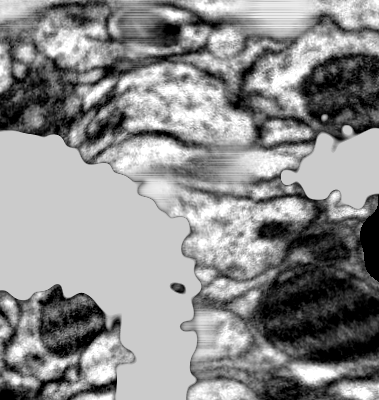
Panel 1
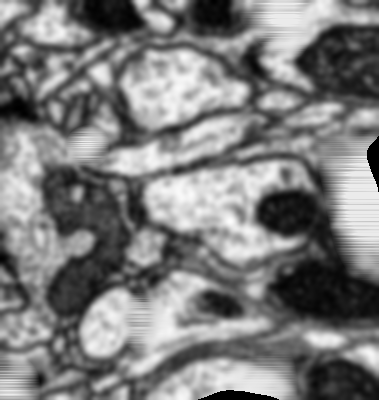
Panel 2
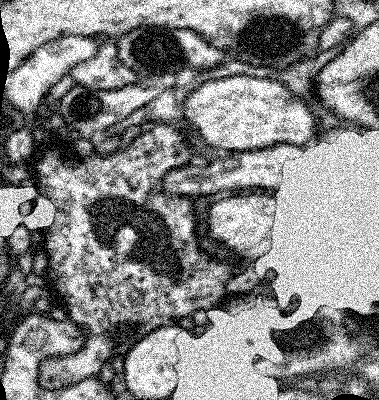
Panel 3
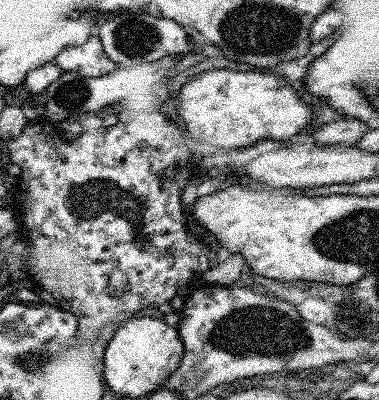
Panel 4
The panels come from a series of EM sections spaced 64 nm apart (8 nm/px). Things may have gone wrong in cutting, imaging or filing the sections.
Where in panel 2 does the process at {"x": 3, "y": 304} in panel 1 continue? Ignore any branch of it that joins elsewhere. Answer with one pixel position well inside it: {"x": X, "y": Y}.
{"x": 3, "y": 274}

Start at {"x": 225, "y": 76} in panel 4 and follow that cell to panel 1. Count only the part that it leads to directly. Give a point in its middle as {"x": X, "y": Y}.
{"x": 173, "y": 98}

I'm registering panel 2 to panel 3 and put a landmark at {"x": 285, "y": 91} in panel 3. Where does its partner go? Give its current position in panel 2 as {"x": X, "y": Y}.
{"x": 231, "y": 62}

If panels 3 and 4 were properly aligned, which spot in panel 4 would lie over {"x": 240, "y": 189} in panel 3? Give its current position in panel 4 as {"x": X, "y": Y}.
{"x": 215, "y": 187}

